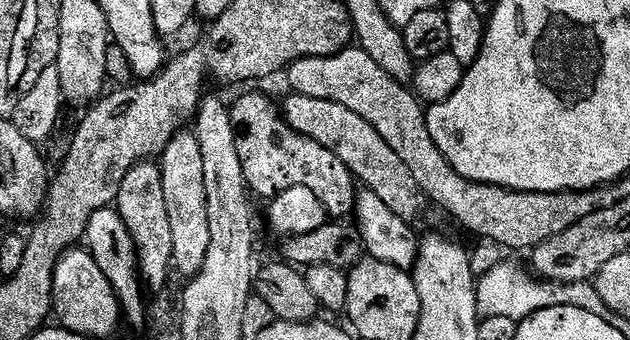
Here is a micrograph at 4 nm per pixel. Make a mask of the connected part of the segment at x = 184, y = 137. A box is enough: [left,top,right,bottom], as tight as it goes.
[159,130,211,278]

